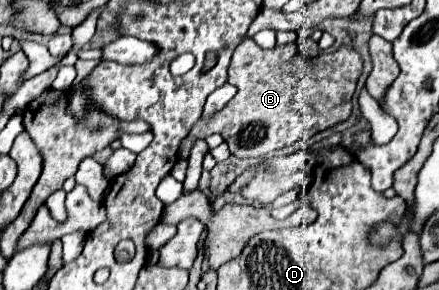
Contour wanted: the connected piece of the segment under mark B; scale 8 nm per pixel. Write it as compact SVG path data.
M245 39L235 49L229 67L229 83L239 89L237 95L213 119L195 123L195 129L181 145L181 159L187 159L197 137L211 133L221 133L237 157L263 157L345 121L351 113L351 97L361 67L363 61L351 47L305 61L297 43L261 49L251 39Z

